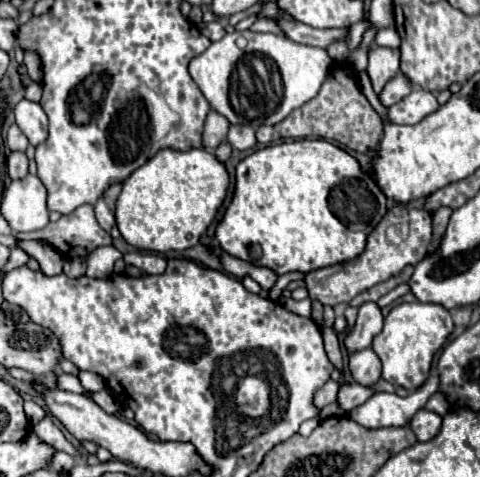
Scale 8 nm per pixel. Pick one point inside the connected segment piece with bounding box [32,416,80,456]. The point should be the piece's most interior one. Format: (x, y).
(47, 430)

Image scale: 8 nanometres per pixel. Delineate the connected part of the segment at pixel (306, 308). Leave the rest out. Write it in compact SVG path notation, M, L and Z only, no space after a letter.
M287 298L284 302L284 306L287 310L303 316L310 317L312 311L312 302L310 298L304 299L302 301L296 301L292 298Z

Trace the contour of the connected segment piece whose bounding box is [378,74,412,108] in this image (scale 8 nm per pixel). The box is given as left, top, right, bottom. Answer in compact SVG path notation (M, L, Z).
M398 74L398 76L394 76L394 78L384 86L384 90L382 90L382 94L380 94L378 98L380 98L382 104L388 108L388 106L396 104L398 100L402 100L404 96L408 96L410 92L412 92L410 80L406 80L406 76Z

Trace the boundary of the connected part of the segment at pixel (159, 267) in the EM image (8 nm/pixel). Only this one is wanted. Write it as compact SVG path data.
M130 254L126 264L134 264L146 274L162 274L166 270L166 258L160 254Z

